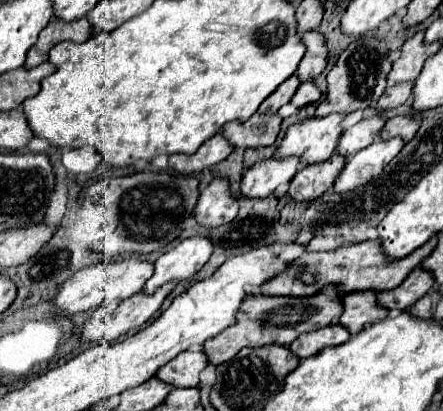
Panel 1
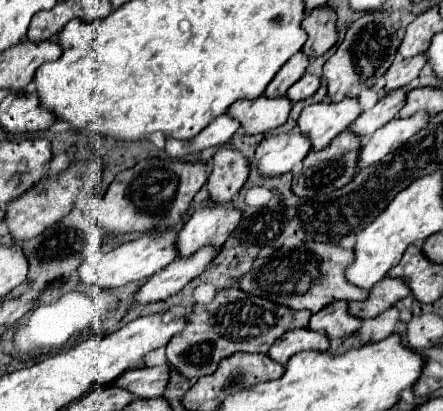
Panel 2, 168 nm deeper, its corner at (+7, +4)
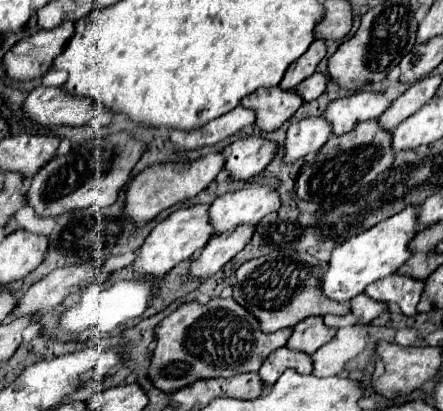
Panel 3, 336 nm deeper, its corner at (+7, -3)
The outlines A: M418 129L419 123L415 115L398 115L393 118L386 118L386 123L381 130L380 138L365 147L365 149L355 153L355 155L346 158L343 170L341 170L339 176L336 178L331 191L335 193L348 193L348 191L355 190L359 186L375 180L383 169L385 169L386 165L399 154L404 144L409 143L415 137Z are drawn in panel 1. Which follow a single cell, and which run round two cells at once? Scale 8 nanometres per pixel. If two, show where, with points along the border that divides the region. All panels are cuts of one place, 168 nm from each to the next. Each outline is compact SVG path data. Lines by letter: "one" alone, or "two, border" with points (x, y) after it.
A: two, border (378, 139), (387, 140), (398, 136), (404, 143)

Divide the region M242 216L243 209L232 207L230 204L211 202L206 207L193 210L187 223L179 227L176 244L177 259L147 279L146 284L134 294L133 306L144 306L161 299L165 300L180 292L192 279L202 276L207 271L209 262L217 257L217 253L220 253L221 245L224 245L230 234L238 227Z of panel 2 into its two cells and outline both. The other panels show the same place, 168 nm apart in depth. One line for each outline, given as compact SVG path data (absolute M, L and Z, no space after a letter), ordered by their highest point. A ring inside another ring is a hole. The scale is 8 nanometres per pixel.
M211 202L195 209L187 223L180 225L177 234L177 258L192 256L208 245L221 248L236 230L243 216L243 209L230 204Z
M210 244L198 249L192 256L175 259L147 279L146 284L134 294L133 306L155 303L180 292L192 279L207 271L209 262L217 257L217 253L220 253L220 248Z

